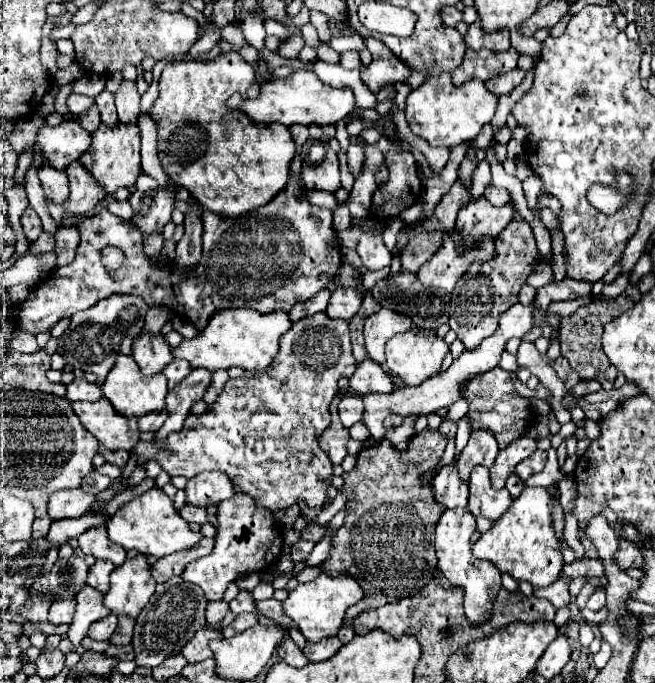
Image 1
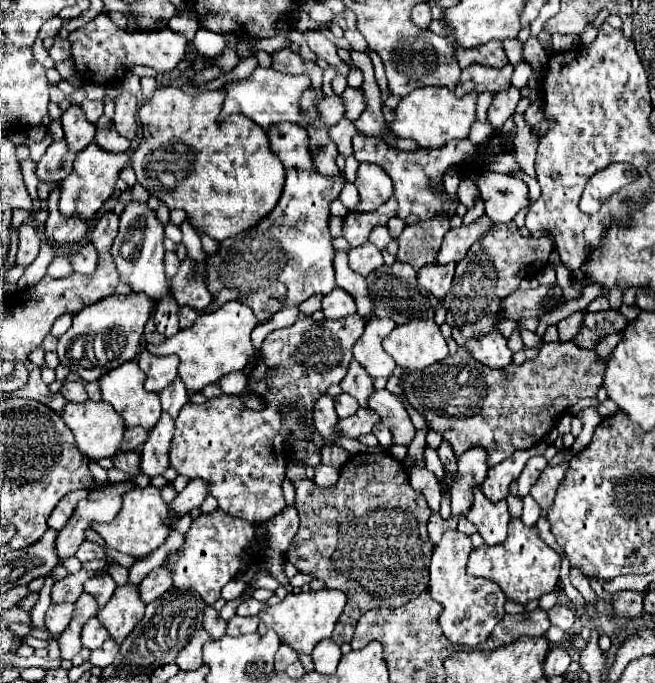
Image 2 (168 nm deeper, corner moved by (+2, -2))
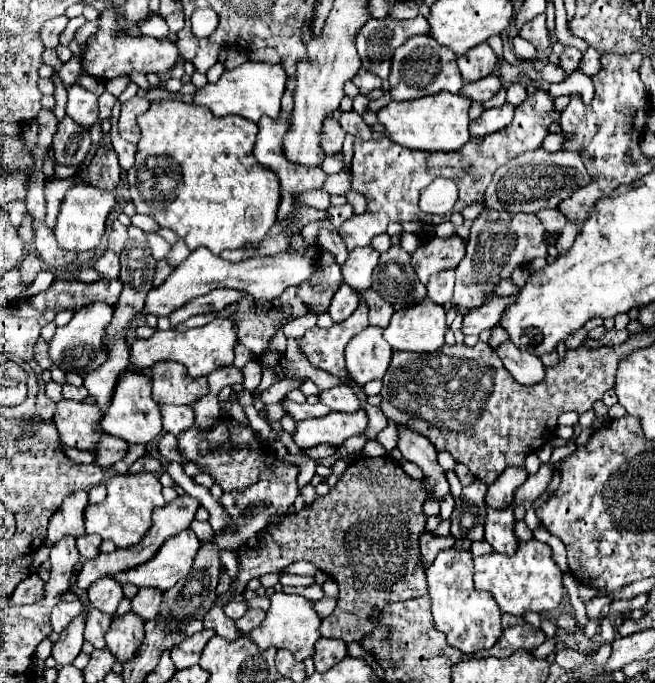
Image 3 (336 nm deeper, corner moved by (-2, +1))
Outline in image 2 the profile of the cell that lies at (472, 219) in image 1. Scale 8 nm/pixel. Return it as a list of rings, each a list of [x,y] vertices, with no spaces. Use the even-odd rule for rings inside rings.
[[[480,217],[478,221],[474,221],[468,227],[450,229],[450,233],[446,233],[446,239],[442,241],[442,249],[440,249],[438,257],[436,257],[436,263],[446,265],[446,263],[462,261],[466,257],[470,245],[474,241],[478,241],[490,229],[492,229],[492,221],[488,217]]]

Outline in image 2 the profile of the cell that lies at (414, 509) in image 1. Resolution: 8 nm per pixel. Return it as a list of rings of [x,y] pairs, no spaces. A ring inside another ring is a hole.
[[[360,453],[352,455],[340,469],[340,479],[334,487],[322,489],[306,479],[302,461],[292,461],[286,475],[296,489],[296,509],[300,513],[300,529],[292,539],[286,561],[300,573],[310,573],[326,583],[328,589],[346,593],[346,609],[338,617],[332,641],[338,645],[350,643],[360,615],[376,607],[402,607],[428,589],[428,565],[432,543],[426,533],[426,523],[432,515],[422,493],[414,491],[408,481],[408,471],[388,453]]]

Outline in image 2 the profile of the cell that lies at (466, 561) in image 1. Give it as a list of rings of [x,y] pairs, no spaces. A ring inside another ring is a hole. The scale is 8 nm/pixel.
[[[452,529],[446,531],[442,541],[434,547],[434,553],[432,553],[428,591],[430,591],[430,597],[442,605],[438,623],[444,635],[454,645],[476,647],[488,639],[496,623],[504,617],[506,597],[494,581],[470,577],[466,573],[466,561],[470,557],[470,551],[472,551],[470,539],[464,533],[452,531]]]

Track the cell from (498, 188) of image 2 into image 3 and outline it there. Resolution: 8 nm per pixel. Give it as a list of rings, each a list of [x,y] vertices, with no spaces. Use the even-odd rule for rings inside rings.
[[[542,148],[522,154],[514,162],[496,170],[490,186],[484,194],[484,204],[488,210],[508,210],[508,212],[538,212],[542,208],[554,208],[562,198],[568,198],[578,186],[590,182],[590,174],[582,166],[578,154],[568,150],[546,152]]]

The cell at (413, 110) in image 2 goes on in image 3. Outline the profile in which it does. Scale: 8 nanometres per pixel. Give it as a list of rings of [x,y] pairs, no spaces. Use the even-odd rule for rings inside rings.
[[[438,92],[434,96],[424,96],[416,100],[390,102],[386,108],[378,112],[378,122],[386,126],[388,136],[400,146],[414,150],[428,150],[428,152],[438,152],[438,150],[450,152],[450,150],[460,150],[470,140],[470,130],[468,130],[470,104],[472,100],[460,94]]]

